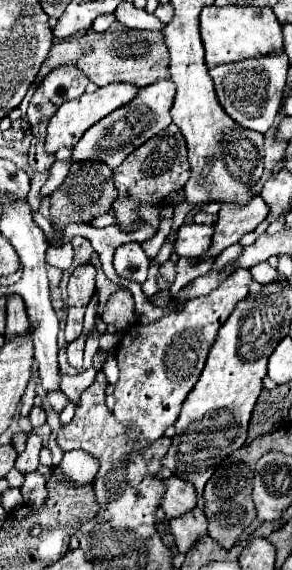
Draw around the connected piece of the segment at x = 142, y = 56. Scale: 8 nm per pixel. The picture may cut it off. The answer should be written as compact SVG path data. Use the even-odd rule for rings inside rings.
M115 21L107 31L95 33L93 29L77 39L77 41L57 41L45 59L37 81L41 81L51 69L57 65L77 65L97 87L105 87L109 83L129 83L137 87L147 87L161 79L169 79L169 51L163 43L163 35L159 31L135 31L123 27Z

